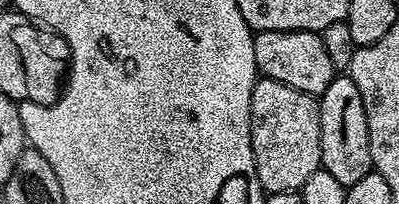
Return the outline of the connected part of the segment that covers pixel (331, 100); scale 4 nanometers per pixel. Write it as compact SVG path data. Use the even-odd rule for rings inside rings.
M336 76L318 99L321 116L321 163L343 186L357 184L361 176L372 173L369 152L369 128L365 120L365 104L361 104L361 92L349 76Z

